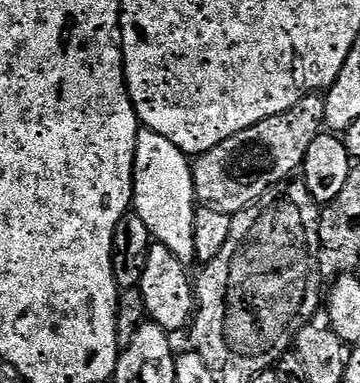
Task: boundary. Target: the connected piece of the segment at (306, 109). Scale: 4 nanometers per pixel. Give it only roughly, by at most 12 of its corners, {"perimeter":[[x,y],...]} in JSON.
{"perimeter":[[324,96],[239,131],[192,162],[202,206],[230,215],[304,166]]}

